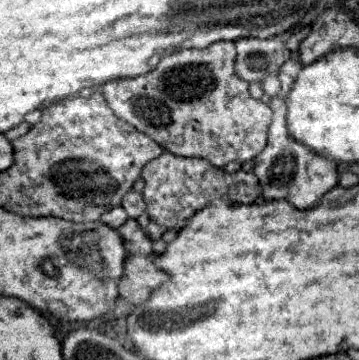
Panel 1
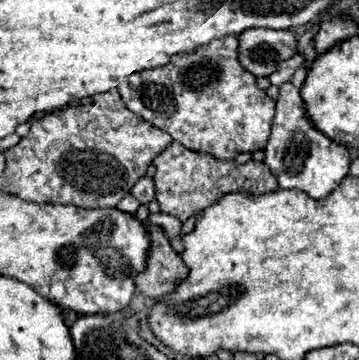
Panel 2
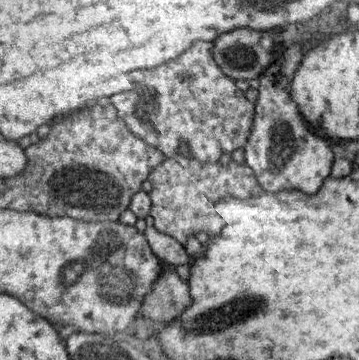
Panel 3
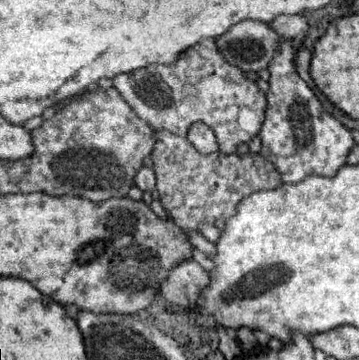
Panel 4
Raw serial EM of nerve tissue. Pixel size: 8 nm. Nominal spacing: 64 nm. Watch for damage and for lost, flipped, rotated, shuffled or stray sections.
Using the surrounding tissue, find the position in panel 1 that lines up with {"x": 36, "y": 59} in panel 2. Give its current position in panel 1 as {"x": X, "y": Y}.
{"x": 47, "y": 49}

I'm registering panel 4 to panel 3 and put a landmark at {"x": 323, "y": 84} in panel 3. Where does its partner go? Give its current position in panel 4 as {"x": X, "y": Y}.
{"x": 337, "y": 70}

